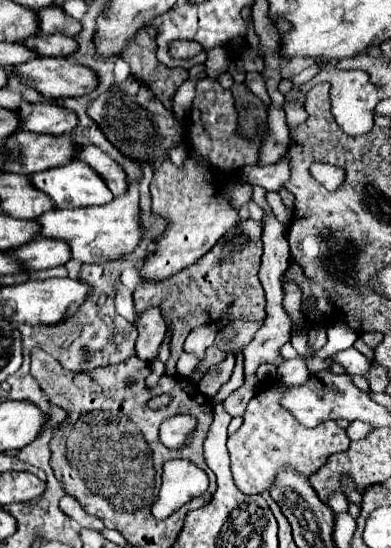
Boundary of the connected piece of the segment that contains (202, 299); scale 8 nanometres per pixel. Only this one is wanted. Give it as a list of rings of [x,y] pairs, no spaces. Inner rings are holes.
[[[242,220],[228,236],[198,262],[180,270],[164,280],[140,280],[134,288],[136,312],[146,312],[156,306],[162,310],[162,318],[170,330],[170,358],[166,362],[166,374],[176,374],[176,362],[182,354],[186,336],[204,324],[218,322],[224,314],[230,320],[264,320],[264,290],[258,280],[262,256],[262,224],[256,220]]]

